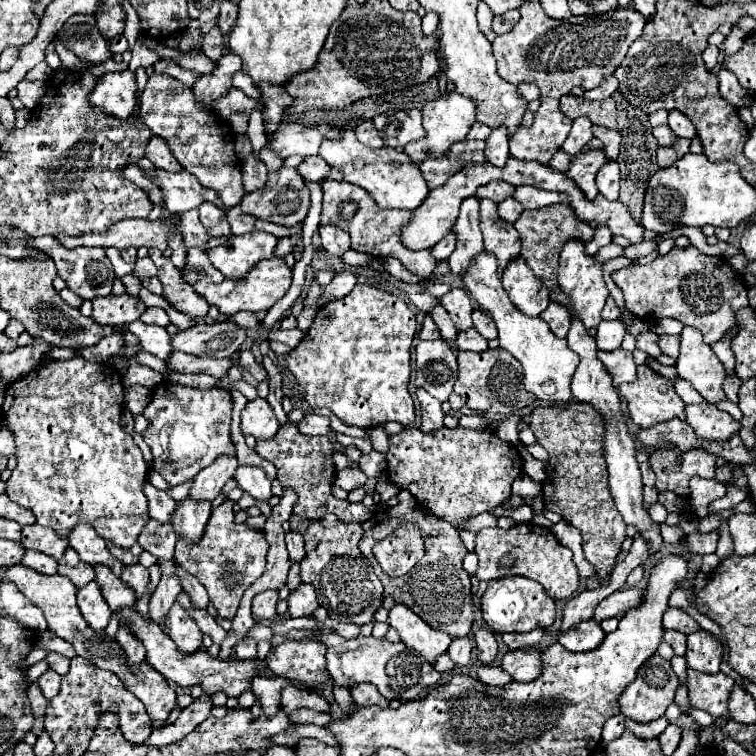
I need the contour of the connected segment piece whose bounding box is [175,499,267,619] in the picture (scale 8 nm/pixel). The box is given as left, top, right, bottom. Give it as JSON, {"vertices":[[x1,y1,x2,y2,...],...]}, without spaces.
{"vertices":[[229,499,213,509,211,519,205,525,205,533,199,541,179,539,175,545,175,561,193,577,199,579,199,583,207,589,213,607,225,619,235,617,245,589,251,585,251,581,255,581,263,573,265,555,267,555,267,541,263,533,247,527,245,523,241,525,235,523,233,501]]}

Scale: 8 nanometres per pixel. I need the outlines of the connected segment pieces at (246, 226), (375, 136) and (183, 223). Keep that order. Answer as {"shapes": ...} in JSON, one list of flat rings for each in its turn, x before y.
{"shapes":[[[235,205,233,209,227,211,227,219,229,219,229,223,231,223,231,231,233,231,233,235,243,235,243,233,253,231,255,221,257,221,255,217,245,215,245,213,239,209,239,205]],[[365,121,365,123,361,123,357,129,355,129,355,135,357,135,357,139,363,143,363,145,367,145,367,147,383,147,383,139,379,137,379,133,377,133,377,129,375,129,375,125,371,123,371,121]],[[195,209,185,211,185,213,179,215,179,229,181,229,181,235,183,235,185,247,205,249,205,243,207,243,209,235,203,229,203,225,199,221,199,213]]]}

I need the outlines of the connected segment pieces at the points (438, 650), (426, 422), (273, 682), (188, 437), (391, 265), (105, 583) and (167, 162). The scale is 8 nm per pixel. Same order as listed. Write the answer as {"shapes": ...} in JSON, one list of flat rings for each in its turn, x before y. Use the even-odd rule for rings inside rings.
{"shapes":[[[399,603,389,611,387,623,399,631,401,641,407,647,421,653,431,665,435,665,439,655,447,653,447,649,453,641,447,633,435,631,419,615,415,615,411,609,407,609,405,605,399,605]],[[417,389,417,399,421,403,421,431,423,433,433,433,437,429,443,429,443,411,441,411,441,401,431,397,425,389]],[[255,677,253,679,253,691,257,701,263,705,263,715,275,715,277,705,281,703,281,691,294,682,281,679,281,677]],[[163,381,153,389,151,401,147,403,143,415,149,427,143,433,145,443,153,453,155,471,171,485,181,485,193,479,201,469,211,465,223,453,235,453,229,437,233,399,229,391,211,389,191,389,171,381]],[[387,257,387,259,385,259,385,271,387,271,389,275,405,281,405,283,419,283,419,281,421,281,421,277,409,273,409,271,403,267,403,263,401,263,399,259,395,259,395,257]],[[95,565,95,581,99,583,103,597,107,599,107,603,113,611,135,605,135,599,137,599,135,591,129,585,125,585,119,577,115,577,109,567]],[[153,137,149,143,147,143,147,159,157,167,157,169,163,169,163,171,181,171,183,167,179,165,179,161,173,157,171,149,167,149,167,143,159,137]]]}

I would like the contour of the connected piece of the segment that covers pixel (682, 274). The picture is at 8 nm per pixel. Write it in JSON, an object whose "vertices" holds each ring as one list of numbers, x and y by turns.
{"vertices":[[693,245,687,249,673,247,667,255,655,257,647,265,631,265,611,273,625,297,627,309,641,321,653,325,663,317,681,321,703,333,705,343,719,341,737,321,735,311,747,307,747,285,733,267,715,255,703,255]]}

